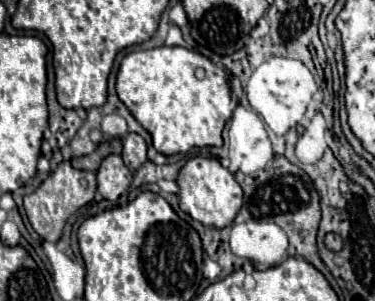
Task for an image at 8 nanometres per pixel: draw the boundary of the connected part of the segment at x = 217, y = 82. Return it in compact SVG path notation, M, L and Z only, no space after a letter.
M167 45L147 51L133 51L123 59L117 73L117 95L127 105L131 115L149 131L153 147L163 155L187 153L191 147L223 145L223 127L231 119L236 107L231 99L231 87L223 67L217 67L197 51Z

